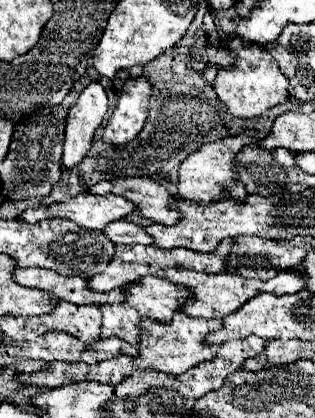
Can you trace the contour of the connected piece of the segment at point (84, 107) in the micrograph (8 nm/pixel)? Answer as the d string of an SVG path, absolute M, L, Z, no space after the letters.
M89 84L77 104L69 108L63 142L63 166L67 170L81 164L87 156L95 130L105 120L107 108L107 96L101 84Z

